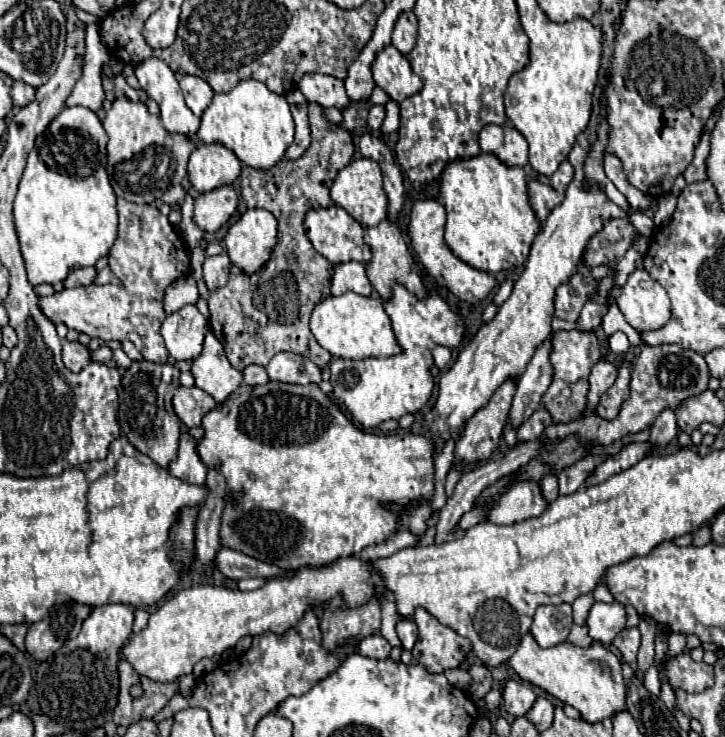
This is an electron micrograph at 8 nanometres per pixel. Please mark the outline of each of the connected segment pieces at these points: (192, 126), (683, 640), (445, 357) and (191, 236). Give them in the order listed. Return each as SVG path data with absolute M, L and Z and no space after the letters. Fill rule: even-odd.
M149 58L135 66L135 76L141 88L159 104L163 128L171 134L193 138L201 120L187 108L171 68L159 58Z
M681 632L679 634L671 634L669 636L669 640L667 640L667 644L669 644L669 648L667 648L667 658L669 656L677 656L677 654L681 654L681 652L685 652L687 650L687 636L681 636Z
M437 346L433 350L433 358L435 358L435 364L443 370L443 368L447 368L451 364L451 350L447 346Z
M187 196L185 204L181 206L181 212L183 212L183 220L179 224L179 234L186 245L190 248L199 247L200 241L203 239L204 232L193 222L193 198Z

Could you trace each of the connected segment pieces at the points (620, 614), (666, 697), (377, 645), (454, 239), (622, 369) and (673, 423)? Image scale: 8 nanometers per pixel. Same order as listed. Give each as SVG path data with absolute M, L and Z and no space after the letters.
M595 602L587 618L589 636L601 644L609 644L625 628L625 622L625 606L619 602Z
M667 680L661 684L661 700L665 702L665 706L667 706L671 712L675 712L675 708L677 708L677 700L675 700L675 692L671 690L671 686L669 686Z
M375 632L373 636L367 636L365 640L359 642L359 654L363 654L363 656L383 660L383 658L389 658L389 652L391 652L391 644L379 632Z
M485 152L473 158L451 160L441 174L439 198L447 212L445 242L457 258L483 272L501 272L525 264L525 256L529 256L529 248L541 226L535 212L529 206L527 178L521 166L507 166L497 156Z
M621 360L619 364L619 376L615 384L601 396L601 402L597 406L597 414L605 420L615 420L621 404L629 398L629 380L631 380L631 364L627 360Z
M663 410L651 428L649 442L653 446L667 446L677 436L677 420L673 410Z

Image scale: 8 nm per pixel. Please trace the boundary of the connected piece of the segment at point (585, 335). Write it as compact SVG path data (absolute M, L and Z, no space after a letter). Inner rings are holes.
M557 330L551 332L549 340L551 340L549 362L553 366L553 380L541 398L541 408L549 410L555 424L569 424L569 420L579 418L585 410L589 390L587 376L593 364L599 362L599 342L595 332L581 332L581 330L569 330L569 332Z

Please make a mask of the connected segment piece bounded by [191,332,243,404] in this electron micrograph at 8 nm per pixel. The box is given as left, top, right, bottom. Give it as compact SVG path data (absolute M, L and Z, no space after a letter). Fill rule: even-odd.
M211 332L205 336L201 356L191 362L191 374L195 386L211 394L219 404L237 390L243 380L241 372L229 364L221 342Z

